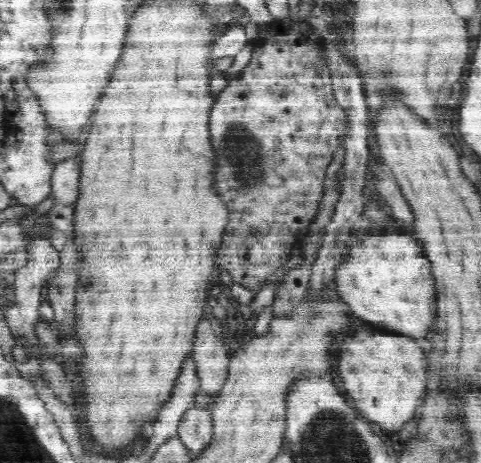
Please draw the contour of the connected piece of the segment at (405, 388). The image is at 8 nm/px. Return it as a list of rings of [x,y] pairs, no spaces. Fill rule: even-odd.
[[[361,331],[345,341],[339,373],[363,417],[389,431],[401,429],[403,423],[413,419],[417,407],[425,401],[427,357],[413,337]]]

